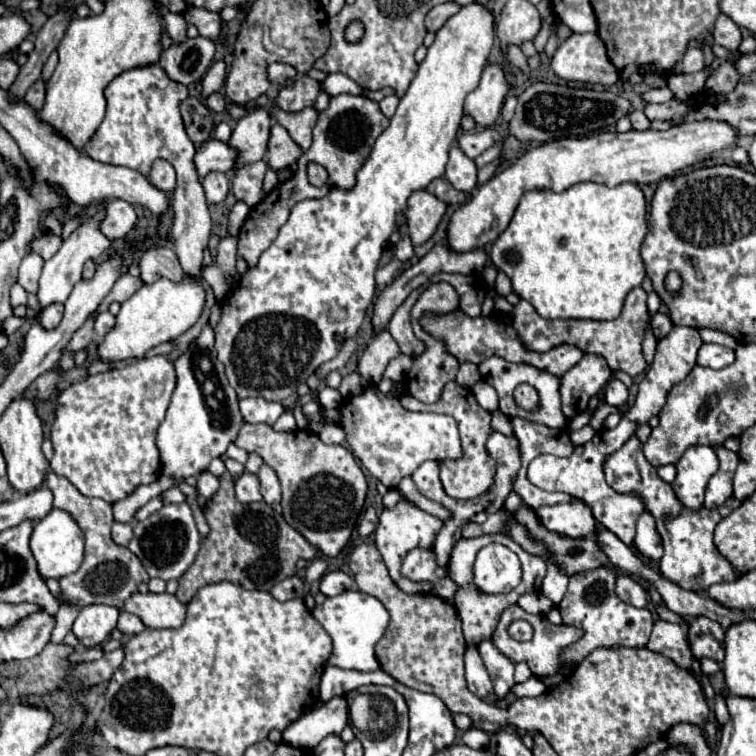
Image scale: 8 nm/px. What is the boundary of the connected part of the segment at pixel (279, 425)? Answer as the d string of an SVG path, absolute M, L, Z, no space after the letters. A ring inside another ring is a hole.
M283 412L283 414L279 416L279 420L275 422L273 428L275 428L277 432L291 432L291 430L295 430L297 424L295 424L293 414L291 414L291 412Z

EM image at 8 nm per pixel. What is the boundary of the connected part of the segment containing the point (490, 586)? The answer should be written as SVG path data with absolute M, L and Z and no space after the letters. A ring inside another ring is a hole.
M489 544L479 550L475 562L475 586L487 594L511 592L521 582L521 562L503 544Z

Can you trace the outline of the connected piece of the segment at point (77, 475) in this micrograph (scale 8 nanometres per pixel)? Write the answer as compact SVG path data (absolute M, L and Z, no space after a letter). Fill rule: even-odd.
M153 356L139 360L123 370L109 370L89 376L83 382L71 384L59 394L55 422L51 430L51 442L55 456L51 468L55 474L65 476L81 494L97 496L109 504L115 504L135 492L137 486L151 484L159 476L159 450L155 444L157 426L165 418L171 394L175 390L175 370L167 356Z

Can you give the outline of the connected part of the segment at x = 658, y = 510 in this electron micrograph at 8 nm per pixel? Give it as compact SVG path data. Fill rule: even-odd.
M633 436L621 450L611 454L605 460L603 468L605 468L605 480L615 492L619 492L619 494L637 494L645 502L647 512L653 514L657 532L659 532L663 548L665 548L665 554L659 562L659 574L665 580L681 586L683 590L703 592L711 584L731 582L731 580L737 578L733 566L727 562L725 556L719 554L719 550L713 544L713 530L715 530L717 522L721 518L725 518L727 514L731 514L739 506L737 498L731 496L723 506L719 506L715 510L707 510L707 508L693 510L691 516L689 516L689 512L677 500L671 484L663 482L657 476L657 468L651 466L645 460L643 444L639 442L637 436Z

